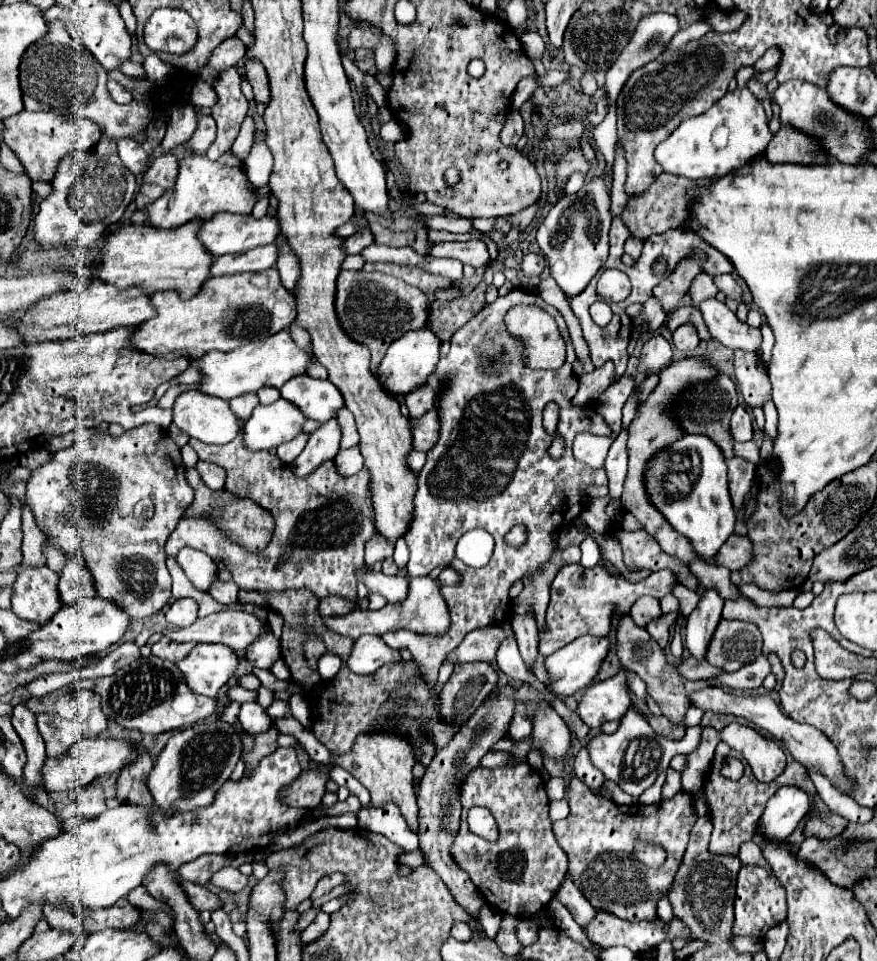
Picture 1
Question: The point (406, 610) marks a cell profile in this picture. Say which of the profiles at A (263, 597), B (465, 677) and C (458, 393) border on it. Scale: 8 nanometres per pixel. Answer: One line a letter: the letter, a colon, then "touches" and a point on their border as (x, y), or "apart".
A: touches (338, 634)
B: apart
C: touches (426, 634)

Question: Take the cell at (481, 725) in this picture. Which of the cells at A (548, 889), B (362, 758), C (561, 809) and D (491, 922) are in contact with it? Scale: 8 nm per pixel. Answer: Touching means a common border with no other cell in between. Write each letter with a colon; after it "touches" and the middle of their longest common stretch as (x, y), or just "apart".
A: touches (456, 836)
B: touches (418, 810)
C: apart
D: touches (479, 909)

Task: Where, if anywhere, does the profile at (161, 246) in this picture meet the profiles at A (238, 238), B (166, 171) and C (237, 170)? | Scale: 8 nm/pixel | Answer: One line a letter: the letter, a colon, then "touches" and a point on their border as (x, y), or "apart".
A: touches (203, 242)
B: apart
C: touches (176, 226)

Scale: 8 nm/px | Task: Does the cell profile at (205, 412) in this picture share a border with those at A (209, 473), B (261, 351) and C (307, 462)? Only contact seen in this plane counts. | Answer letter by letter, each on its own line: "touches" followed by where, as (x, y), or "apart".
A: apart
B: touches (214, 395)
C: apart

